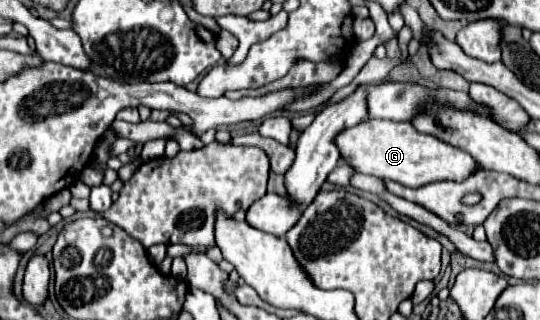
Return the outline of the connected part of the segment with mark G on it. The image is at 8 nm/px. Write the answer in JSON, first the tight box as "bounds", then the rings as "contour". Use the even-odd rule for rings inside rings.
{"bounds":[336,120,480,188],"contour":[[[364,120],[358,126],[342,130],[336,138],[336,146],[346,164],[354,166],[362,174],[380,176],[386,180],[400,182],[408,188],[420,188],[432,182],[462,182],[474,170],[480,170],[474,158],[430,134],[412,130],[410,122],[390,120]]]}

